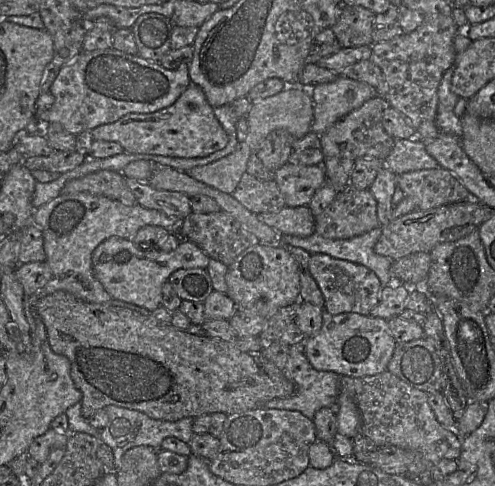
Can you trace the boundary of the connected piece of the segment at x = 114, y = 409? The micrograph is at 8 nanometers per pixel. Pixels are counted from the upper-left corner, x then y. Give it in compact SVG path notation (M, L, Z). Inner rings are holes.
M107 406L103 409L107 412L110 425L99 432L101 443L109 446L114 452L114 465L117 469L120 466L124 454L134 447L149 446L159 449L161 443L166 438L176 438L185 443L189 443L193 436L194 418L188 417L178 421L163 421L150 418L146 414L119 406Z

